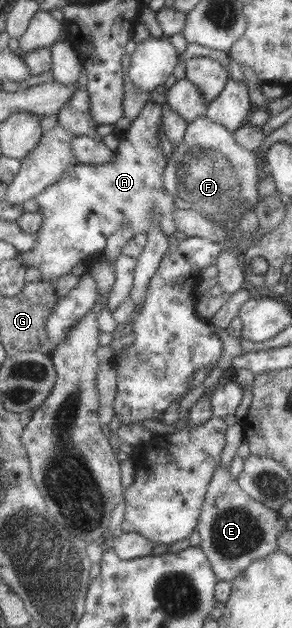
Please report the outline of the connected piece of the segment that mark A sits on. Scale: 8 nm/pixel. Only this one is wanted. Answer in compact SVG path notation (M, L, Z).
M147 100L140 114L130 121L129 128L121 134L111 163L77 163L36 197L38 212L43 218L37 233L39 241L33 249L21 251L21 259L26 267L39 270L42 282L52 285L54 279L65 277L73 265L82 263L83 257L101 253L106 239L122 225L128 225L134 235L145 235L150 225L150 211L156 213L156 225L163 235L171 238L175 233L175 207L162 186L166 158L155 138L161 116L161 106Z

